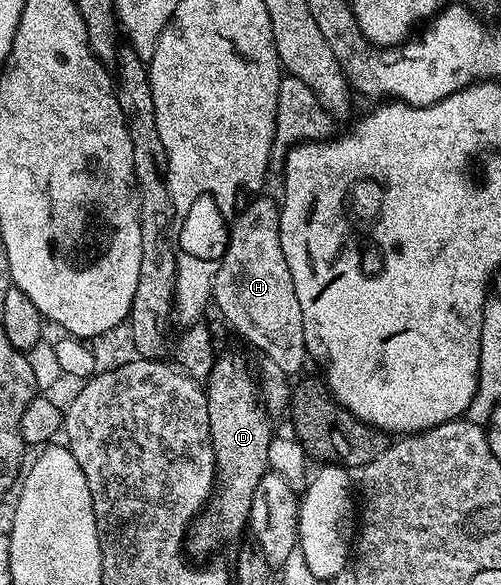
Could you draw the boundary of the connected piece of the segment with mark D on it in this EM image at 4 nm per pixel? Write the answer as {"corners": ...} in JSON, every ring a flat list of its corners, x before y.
{"corners":[[225,353,222,357,220,354,214,360,207,378,205,398,217,475,216,492,205,502,204,509,193,518,187,530,184,548,197,557,215,552,220,545,246,532,252,493,265,473,270,472,267,447,271,447,275,436,275,430,269,426,271,414,259,392,258,378,253,378,243,354]]}

